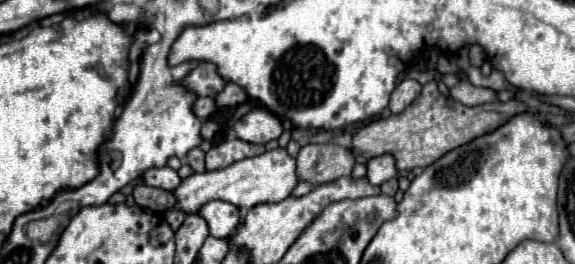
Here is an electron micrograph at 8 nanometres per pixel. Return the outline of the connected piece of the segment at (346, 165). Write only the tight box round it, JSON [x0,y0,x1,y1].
[296,143,356,185]

